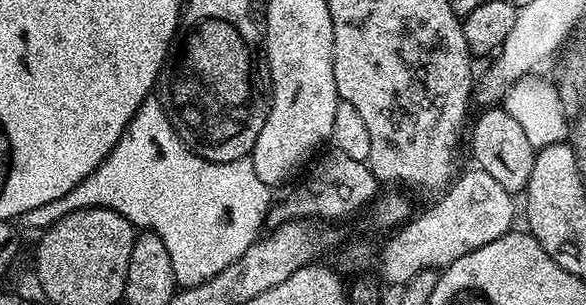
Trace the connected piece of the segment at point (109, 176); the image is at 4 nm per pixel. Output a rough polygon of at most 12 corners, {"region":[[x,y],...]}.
{"region":[[141,104],[46,228],[105,208],[161,236],[200,286],[260,237],[272,187],[250,157],[210,162]]}

